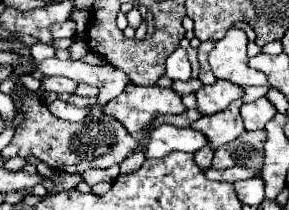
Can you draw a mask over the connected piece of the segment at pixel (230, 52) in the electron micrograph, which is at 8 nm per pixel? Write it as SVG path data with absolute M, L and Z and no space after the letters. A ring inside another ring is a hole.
M232 27L224 39L216 41L210 53L210 67L218 79L226 79L240 87L246 85L268 85L266 75L262 71L248 67L246 55L246 33L242 29Z

